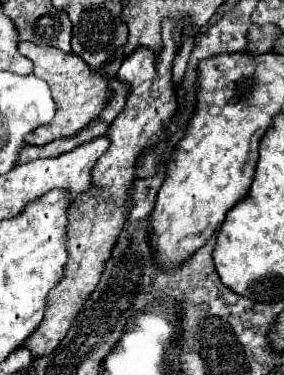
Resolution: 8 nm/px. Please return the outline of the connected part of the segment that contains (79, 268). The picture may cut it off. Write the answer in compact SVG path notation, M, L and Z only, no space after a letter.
M171 19L163 21L163 51L161 55L153 55L147 47L137 49L129 55L117 71L117 79L129 87L127 101L123 111L115 117L115 121L107 129L107 139L111 141L109 149L99 157L91 171L91 191L83 193L75 199L75 203L67 211L69 227L67 227L67 269L57 289L47 295L47 309L43 321L39 323L37 333L31 333L21 347L31 349L33 359L49 355L71 329L73 317L83 307L83 301L95 291L99 277L103 273L103 265L107 257L111 257L111 249L115 247L115 237L119 237L123 223L127 219L127 193L131 193L131 185L135 181L135 161L147 145L155 145L159 137L163 137L163 129L167 129L167 121L177 111L175 91L171 85L171 67L175 57L175 41L173 41Z

